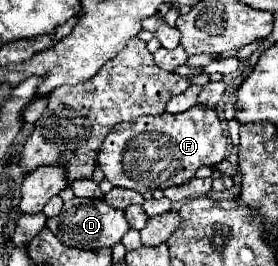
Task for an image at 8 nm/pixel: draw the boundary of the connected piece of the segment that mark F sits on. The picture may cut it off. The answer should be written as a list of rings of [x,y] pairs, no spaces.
[[[195,105],[183,113],[145,115],[133,123],[119,123],[101,145],[97,167],[115,187],[139,193],[187,183],[203,165],[217,165],[227,153],[227,133],[215,107]]]

